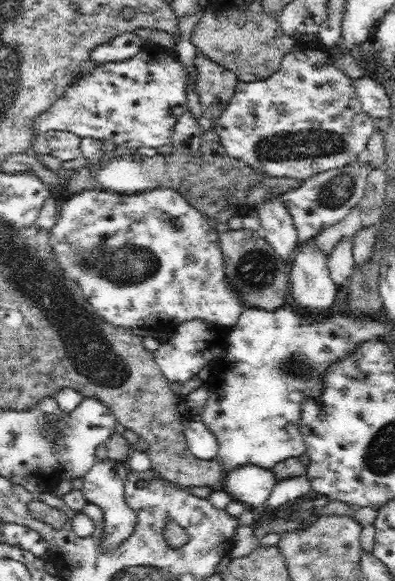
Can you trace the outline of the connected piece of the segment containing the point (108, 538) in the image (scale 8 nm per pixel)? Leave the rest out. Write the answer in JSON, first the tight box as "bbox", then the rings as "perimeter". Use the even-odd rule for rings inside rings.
{"bbox":[83,459,137,551],"perimeter":[[[101,459],[97,460],[91,467],[91,470],[83,476],[83,491],[85,499],[89,503],[95,504],[102,509],[104,513],[105,532],[103,532],[103,542],[101,549],[103,551],[113,551],[120,548],[125,540],[128,540],[135,531],[137,525],[137,516],[133,509],[126,504],[124,495],[124,486],[127,480],[129,468],[124,461]]]}

